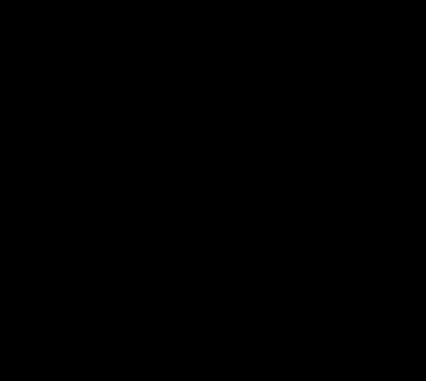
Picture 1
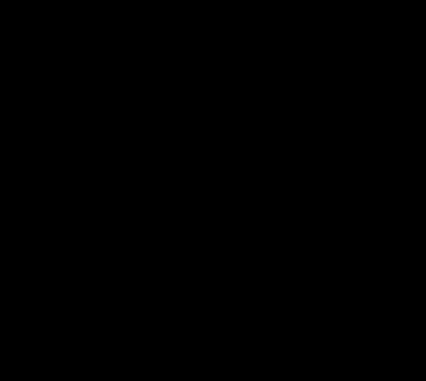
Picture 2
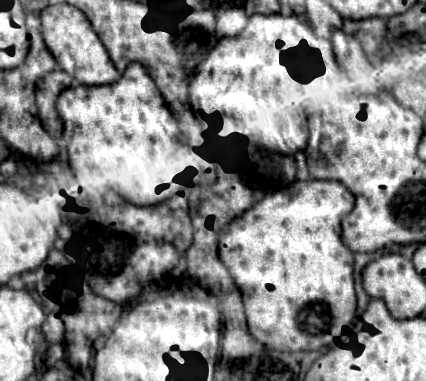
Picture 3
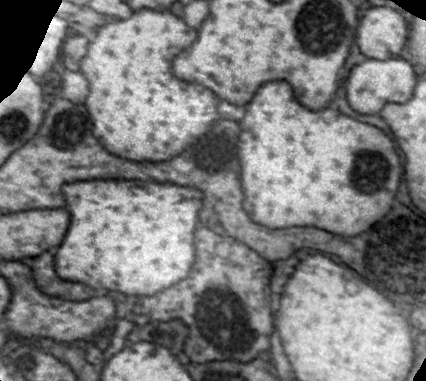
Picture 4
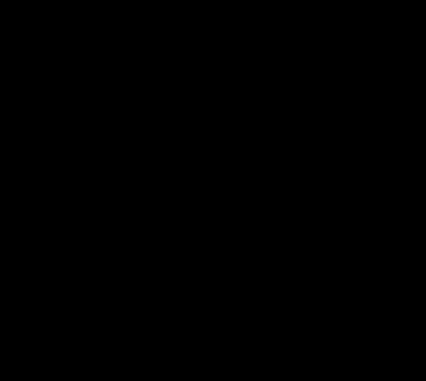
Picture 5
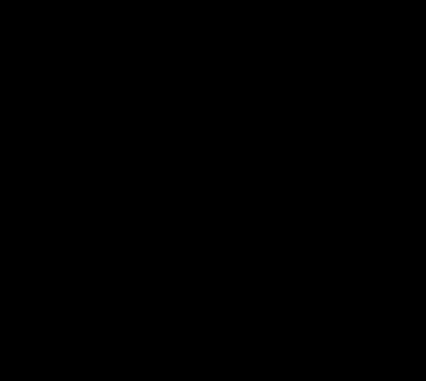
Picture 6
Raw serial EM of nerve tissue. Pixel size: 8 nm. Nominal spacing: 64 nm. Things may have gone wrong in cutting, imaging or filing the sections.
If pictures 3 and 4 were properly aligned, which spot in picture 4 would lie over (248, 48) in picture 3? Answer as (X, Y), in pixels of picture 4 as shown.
(106, 83)

